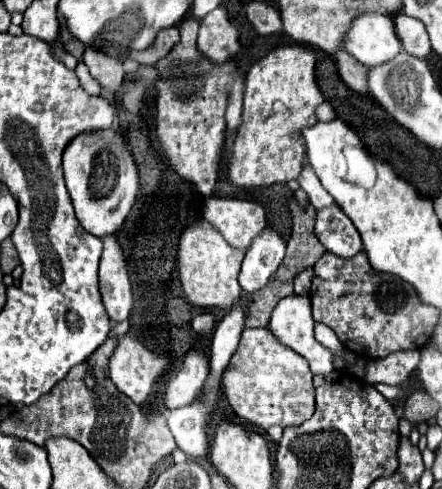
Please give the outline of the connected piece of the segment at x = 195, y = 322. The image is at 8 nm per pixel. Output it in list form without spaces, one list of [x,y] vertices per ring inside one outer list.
[[[198,314],[192,318],[192,328],[196,334],[208,334],[212,330],[214,318],[210,314]]]

